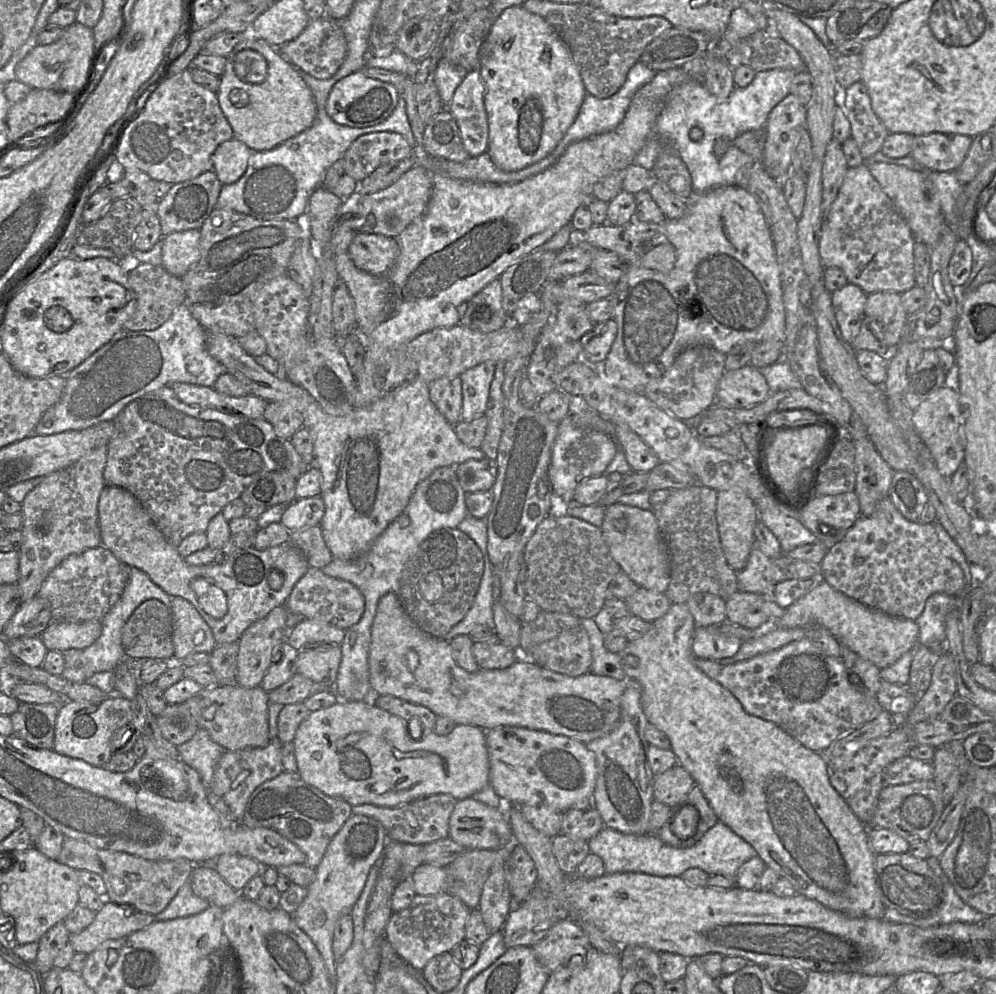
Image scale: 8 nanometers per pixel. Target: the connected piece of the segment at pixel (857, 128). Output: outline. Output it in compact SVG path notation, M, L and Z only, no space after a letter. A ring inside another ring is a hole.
M857 81L840 92L840 101L851 125L855 140L864 161L881 150L889 131L874 113L866 86Z

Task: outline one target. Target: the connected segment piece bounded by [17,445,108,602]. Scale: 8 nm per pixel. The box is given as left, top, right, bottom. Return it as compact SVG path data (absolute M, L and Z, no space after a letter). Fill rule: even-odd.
M108 445L98 446L70 466L44 476L40 484L33 488L21 503L23 540L19 550L19 579L17 585L22 602L37 595L49 573L66 557L102 545L98 520L98 501L105 487L103 473L107 453Z

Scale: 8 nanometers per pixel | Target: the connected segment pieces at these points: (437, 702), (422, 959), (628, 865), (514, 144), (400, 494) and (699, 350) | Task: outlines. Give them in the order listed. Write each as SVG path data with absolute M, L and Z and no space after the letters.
M389 592L379 599L371 629L368 656L372 702L381 695L393 695L429 708L436 716L445 716L456 725L466 724L484 731L498 726L516 726L564 735L583 743L604 737L619 724L621 696L626 680L617 680L591 672L571 677L540 666L527 658L519 658L504 669L479 669L470 673L453 658L448 640L431 636L421 630L408 616L399 598Z
M449 893L416 894L407 908L393 912L386 926L385 939L405 963L422 971L433 957L451 952L465 939L465 923L470 911L458 897Z
M720 821L691 847L672 847L656 834L624 834L606 826L588 844L590 853L603 860L606 874L638 872L660 877L680 877L690 868L700 868L710 876L723 875L736 881L741 865L758 855L749 843Z
M522 5L505 9L494 20L481 47L479 75L485 86L487 152L494 165L506 172L521 170L552 152L575 120L587 94L568 46L541 16L526 11Z
M207 332L206 346L209 354L226 368L226 372L247 387L249 394L267 402L288 401L301 412L303 426L309 430L313 439L315 467L322 475L320 496L324 501L325 513L319 525L333 558L353 560L367 552L388 525L402 514L416 486L435 469L485 457L480 448L468 447L458 439L453 425L431 401L429 384L420 378L409 380L369 406L355 408L343 416L333 416L325 412L304 388L265 370L240 346L237 338Z
M706 345L691 346L684 349L660 377L651 380L642 393L663 411L688 422L695 432L696 421L716 401L717 387L724 372L724 354Z

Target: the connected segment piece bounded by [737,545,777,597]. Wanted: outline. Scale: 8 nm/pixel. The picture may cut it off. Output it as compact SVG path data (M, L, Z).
M757 545L753 547L746 566L737 571L738 590L772 597L775 585L766 578L765 571L770 566L771 558L767 557Z

